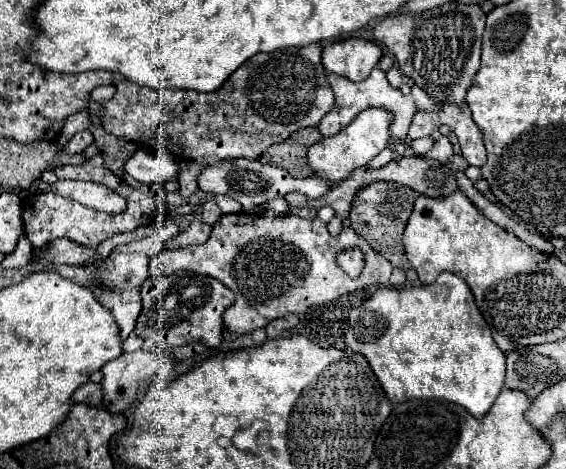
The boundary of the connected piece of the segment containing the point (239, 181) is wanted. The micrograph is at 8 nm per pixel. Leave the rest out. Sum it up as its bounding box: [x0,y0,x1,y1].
[199,158,329,212]

